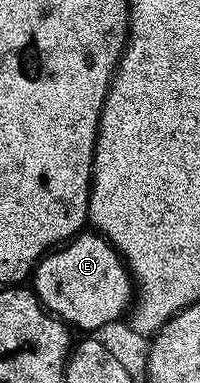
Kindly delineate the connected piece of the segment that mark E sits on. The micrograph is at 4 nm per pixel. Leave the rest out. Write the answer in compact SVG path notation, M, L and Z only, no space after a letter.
M82 232L33 267L31 289L54 318L85 330L81 332L101 332L97 330L126 313L131 302L131 275L120 254L100 234Z

